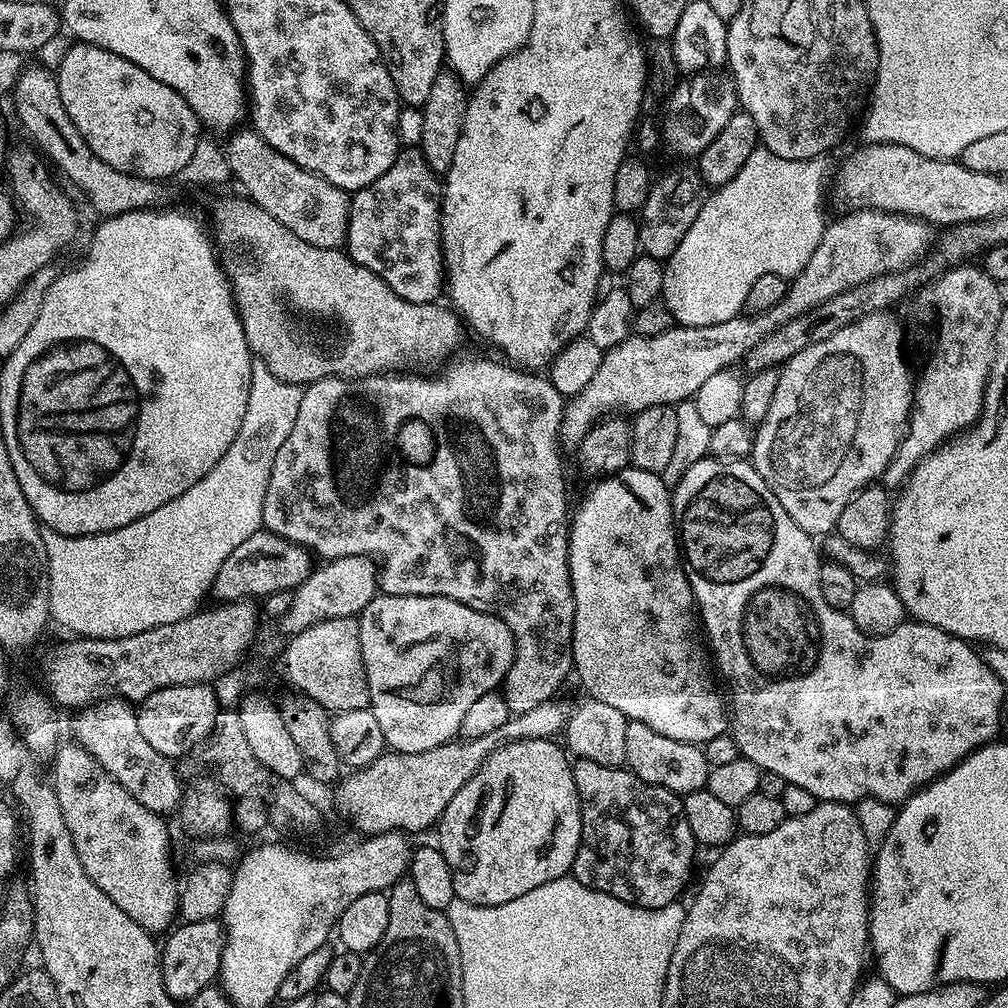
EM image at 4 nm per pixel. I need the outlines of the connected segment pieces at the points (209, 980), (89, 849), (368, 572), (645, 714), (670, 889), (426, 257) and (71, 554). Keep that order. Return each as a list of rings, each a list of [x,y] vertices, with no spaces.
[[[219,919],[206,922],[177,923],[163,937],[160,949],[160,969],[166,994],[177,1002],[192,1000],[202,990],[217,983],[224,949],[224,926]]]
[[[61,743],[59,747],[57,747],[56,755],[51,757],[50,764],[52,764],[52,772],[50,768],[50,783],[53,790],[58,794],[58,806],[62,806],[62,818],[66,818],[66,826],[70,829],[70,838],[74,838],[74,850],[78,850],[78,858],[82,858],[82,870],[86,870],[86,874],[94,882],[94,886],[98,886],[98,890],[102,890],[102,894],[106,894],[106,898],[110,898],[110,902],[114,902],[114,906],[118,906],[118,910],[122,910],[122,914],[127,914],[129,918],[134,918],[134,922],[138,922],[138,926],[142,926],[146,931],[153,934],[167,933],[169,929],[173,927],[174,921],[178,916],[180,890],[178,887],[178,876],[176,880],[176,872],[172,869],[172,840],[168,837],[167,826],[164,825],[165,817],[159,812],[146,810],[146,806],[142,806],[142,802],[138,802],[138,798],[131,796],[131,794],[127,792],[101,764],[99,764],[94,758],[94,754],[87,752],[87,750],[78,743]]]
[[[343,556],[337,560],[329,560],[313,567],[312,573],[294,589],[290,610],[282,614],[278,628],[293,637],[302,630],[330,618],[359,617],[361,610],[377,594],[378,564],[375,559],[366,556]]]
[[[631,466],[623,468],[615,476],[597,479],[595,483],[596,485],[581,498],[580,505],[577,508],[575,505],[568,525],[568,565],[570,566],[570,582],[574,594],[572,663],[575,675],[580,675],[580,684],[588,691],[585,693],[591,699],[606,702],[608,705],[614,706],[614,710],[622,710],[622,714],[628,721],[646,722],[646,726],[650,726],[650,730],[658,730],[658,734],[666,734],[666,738],[674,738],[678,742],[690,742],[703,746],[706,742],[710,742],[710,738],[718,738],[729,731],[730,716],[726,711],[725,697],[722,692],[722,697],[720,697],[720,692],[716,689],[717,681],[714,679],[714,672],[710,667],[710,660],[706,655],[701,633],[698,631],[698,609],[696,599],[692,596],[692,587],[688,581],[688,576],[684,573],[676,525],[672,519],[672,493],[669,485],[665,484],[661,473],[647,472]]]
[[[576,760],[572,766],[574,786],[580,799],[580,845],[572,863],[571,875],[582,886],[610,894],[627,904],[643,908],[661,908],[677,903],[680,891],[692,876],[698,845],[686,823],[684,801],[677,793],[662,786],[642,782],[627,767],[611,768],[598,762]]]
[[[405,147],[396,153],[396,161],[370,186],[351,193],[348,202],[348,239],[346,251],[355,264],[361,264],[380,276],[398,298],[415,304],[431,304],[441,299],[446,288],[444,255],[440,245],[440,199],[442,184],[430,170],[419,147]]]
[[[253,359],[252,373],[250,374],[250,399],[246,401],[246,415],[242,417],[242,426],[238,430],[234,442],[230,442],[230,450],[226,450],[226,454],[222,454],[222,458],[218,458],[214,470],[210,470],[210,474],[206,474],[198,482],[194,482],[194,486],[190,486],[190,490],[186,490],[186,494],[174,498],[174,502],[166,502],[166,506],[158,506],[158,510],[153,510],[150,514],[138,518],[138,522],[130,522],[130,526],[122,526],[118,530],[110,530],[102,534],[90,534],[89,536],[67,536],[57,532],[42,531],[42,542],[46,546],[46,558],[48,559],[49,617],[55,623],[57,620],[62,627],[69,628],[72,631],[69,633],[73,637],[85,640],[117,640],[127,636],[137,636],[140,632],[157,628],[159,624],[173,624],[179,620],[185,620],[187,616],[196,612],[201,605],[199,604],[200,599],[211,593],[212,583],[218,574],[218,569],[222,566],[222,562],[226,562],[226,558],[230,558],[231,552],[238,546],[242,546],[242,542],[246,542],[246,538],[250,538],[250,534],[261,531],[264,522],[262,502],[266,498],[266,486],[270,482],[270,470],[274,466],[274,454],[278,454],[278,450],[282,450],[282,442],[286,442],[286,437],[290,435],[290,429],[294,426],[294,418],[298,418],[298,406],[302,406],[303,393],[304,388],[301,385],[287,384],[274,378],[274,374],[270,374],[266,362]]]

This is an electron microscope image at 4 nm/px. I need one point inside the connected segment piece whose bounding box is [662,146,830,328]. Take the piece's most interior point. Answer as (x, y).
(770, 216)

